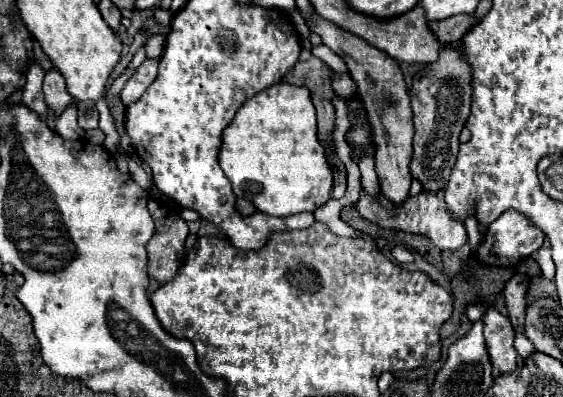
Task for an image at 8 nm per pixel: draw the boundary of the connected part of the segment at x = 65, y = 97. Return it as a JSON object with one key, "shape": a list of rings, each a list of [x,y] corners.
{"shape":[[[56,69],[48,71],[44,77],[44,95],[46,105],[54,111],[54,117],[60,117],[60,113],[72,103],[72,95],[66,89],[66,79]]]}

